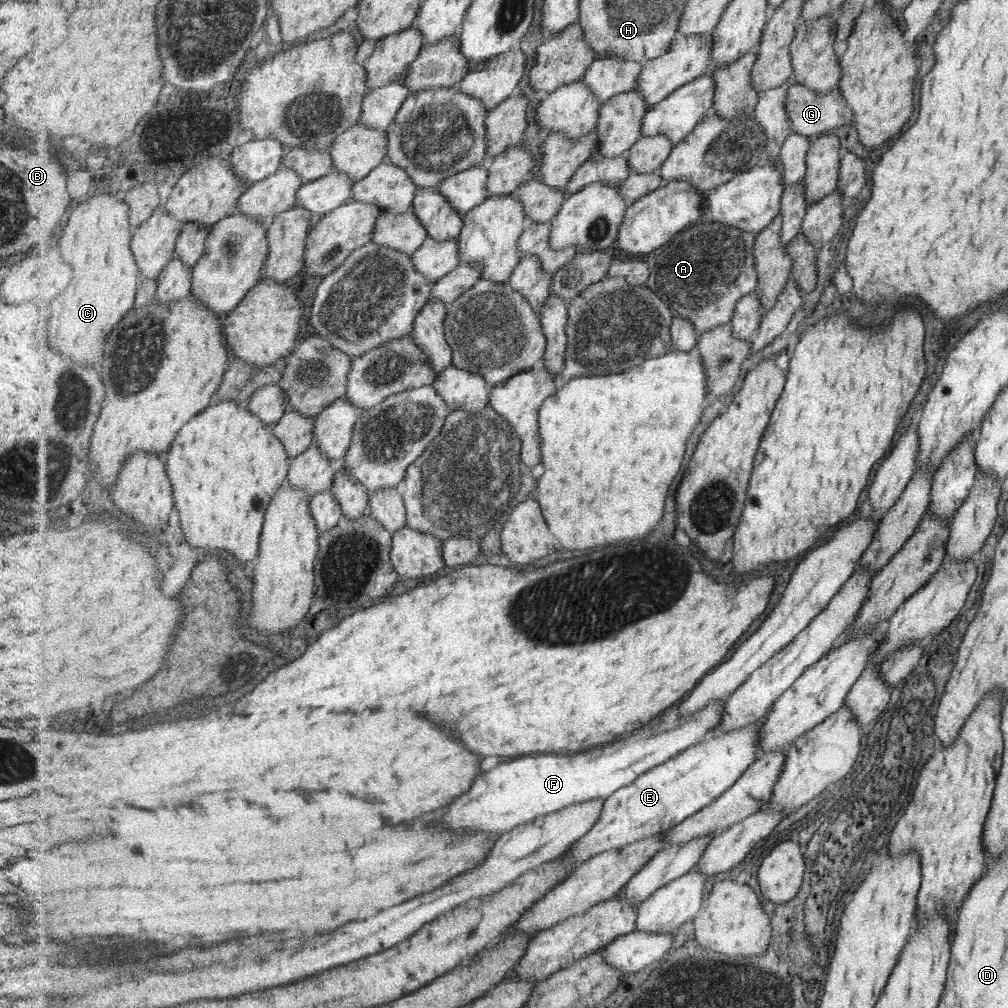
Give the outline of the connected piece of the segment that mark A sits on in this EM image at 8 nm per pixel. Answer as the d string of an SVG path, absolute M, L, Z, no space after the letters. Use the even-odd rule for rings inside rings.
M700 221L676 233L661 250L653 252L650 270L649 288L669 304L676 316L687 318L693 322L697 332L706 333L717 326L730 324L741 298L758 290L760 275L756 266L756 236L741 228Z

